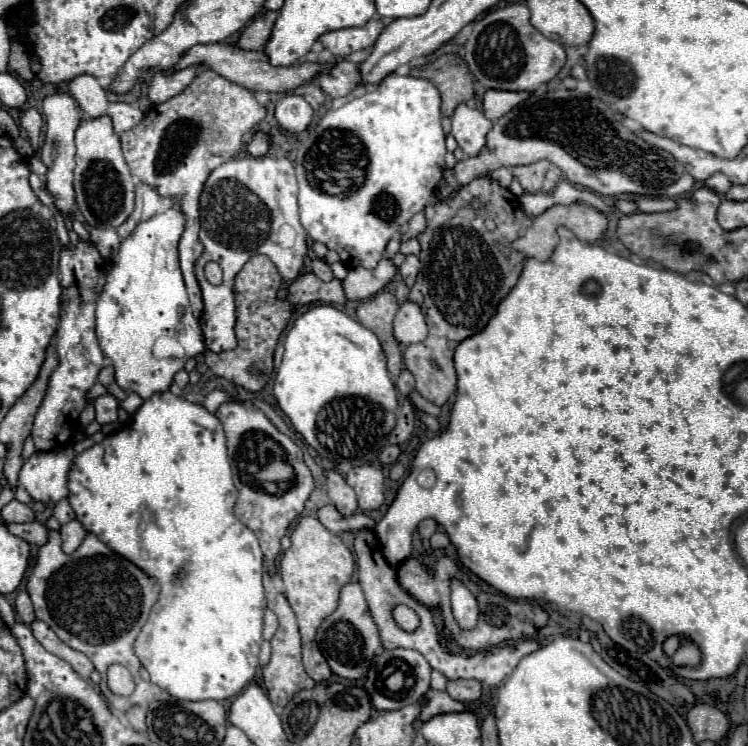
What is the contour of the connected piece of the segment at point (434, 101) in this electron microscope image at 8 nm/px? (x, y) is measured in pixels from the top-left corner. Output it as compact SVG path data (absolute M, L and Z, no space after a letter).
M396 72L388 74L378 86L374 86L370 92L366 92L360 98L354 98L350 102L346 102L344 106L330 110L320 122L318 126L308 134L306 140L302 140L298 156L294 160L294 168L296 168L296 178L298 178L298 204L300 204L300 222L304 226L304 230L308 232L308 236L316 242L326 244L330 250L336 250L340 254L340 260L344 262L344 266L348 268L376 268L376 264L380 262L380 258L384 256L384 248L388 244L388 240L392 238L392 234L400 232L406 222L424 210L424 206L430 202L436 184L444 172L444 156L446 156L446 144L444 144L444 130L440 124L440 94L436 90L434 84L430 84L428 80L422 78L414 78L414 76L400 76Z

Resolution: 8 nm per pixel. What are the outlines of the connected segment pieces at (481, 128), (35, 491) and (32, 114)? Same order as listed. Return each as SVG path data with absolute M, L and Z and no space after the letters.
M462 102L452 116L452 136L466 156L476 156L486 142L486 134L492 128L492 120L488 120L482 110L470 108Z
M70 446L36 452L22 462L18 484L22 484L34 500L58 502L68 496L66 480L74 456L76 454Z
M20 108L18 110L18 120L20 120L22 130L28 134L28 140L30 140L34 154L37 153L39 149L40 128L44 124L40 112L36 108Z

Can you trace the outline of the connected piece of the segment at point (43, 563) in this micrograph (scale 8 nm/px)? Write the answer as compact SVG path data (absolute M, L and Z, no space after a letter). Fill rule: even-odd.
M50 530L48 542L38 548L36 564L30 572L26 586L34 604L36 620L46 622L56 632L56 636L72 650L86 654L102 676L102 694L108 700L108 704L114 710L120 710L124 716L130 716L130 726L134 730L146 730L144 718L148 704L154 700L170 698L160 686L140 678L138 674L140 660L134 656L132 650L132 642L138 636L140 628L144 626L148 612L158 598L160 592L158 582L146 576L138 566L134 566L114 550L110 564L110 548L104 542L100 542L94 534L88 534L80 544L80 548L68 556L60 548L60 534L56 530ZM72 568L74 568L74 584L72 584ZM110 664L124 664L130 670L136 682L136 690L132 692L132 696L116 696L108 690L106 670Z

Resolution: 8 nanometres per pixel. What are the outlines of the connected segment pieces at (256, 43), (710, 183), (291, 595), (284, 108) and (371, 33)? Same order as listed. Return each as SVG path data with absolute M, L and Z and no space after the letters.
M266 10L264 14L258 14L242 32L238 42L234 44L236 48L246 48L246 50L262 50L266 40L270 38L272 26L278 18L278 12Z
M716 174L716 176L712 176L710 180L706 180L706 186L708 188L712 188L714 192L718 192L718 194L726 194L728 192L728 188L732 186L732 182L724 176L724 174Z
M314 516L300 518L300 522L290 534L290 542L290 548L280 556L280 576L284 582L284 594L298 618L304 668L314 682L326 682L330 680L332 672L314 638L322 620L334 612L340 588L350 580L354 572L354 558L350 550L344 546L344 542L336 534L326 530Z
M286 94L276 102L276 120L292 134L302 132L312 120L312 106L296 94Z
M370 20L362 28L344 28L344 30L326 32L320 36L320 42L336 58L346 58L352 52L368 50L380 36L382 28L384 28L384 24L380 20Z

